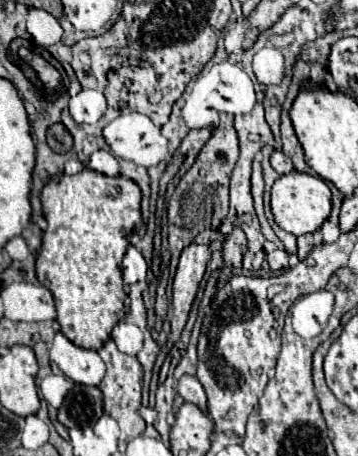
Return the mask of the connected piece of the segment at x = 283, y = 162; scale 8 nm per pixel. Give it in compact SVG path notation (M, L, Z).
M273 151L273 155L271 155L271 167L277 171L277 173L281 173L281 175L287 175L287 173L291 173L293 171L293 163L291 163L291 159L283 153L283 151Z

